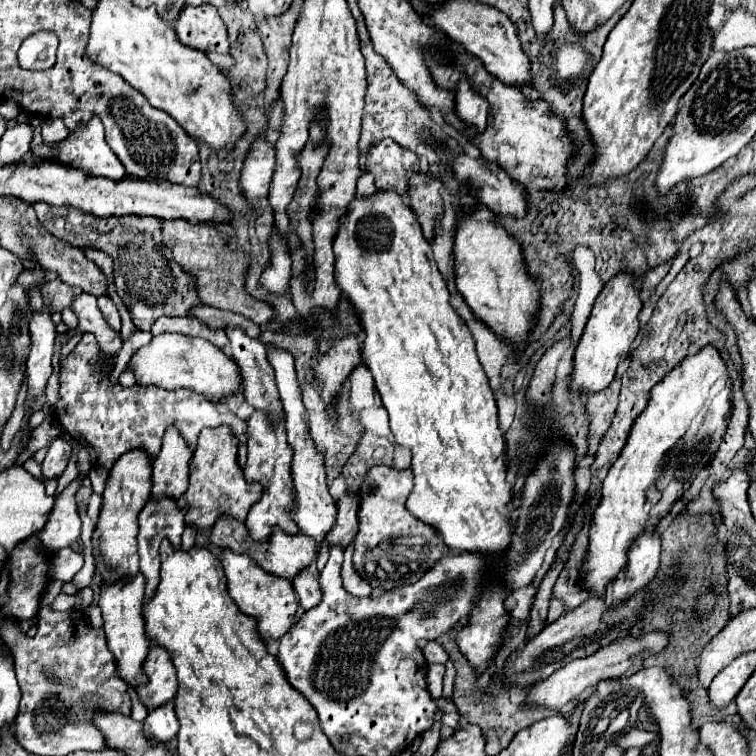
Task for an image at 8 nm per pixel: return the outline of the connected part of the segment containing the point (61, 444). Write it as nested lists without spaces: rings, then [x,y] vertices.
[[[55,439],[49,445],[49,451],[41,463],[41,471],[45,479],[57,479],[67,467],[67,461],[71,457],[71,445],[63,439]]]

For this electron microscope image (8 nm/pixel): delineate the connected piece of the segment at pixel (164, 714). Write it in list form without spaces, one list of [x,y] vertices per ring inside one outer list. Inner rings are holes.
[[[169,701],[163,707],[149,711],[147,719],[143,721],[143,729],[151,731],[151,735],[161,743],[167,743],[171,737],[175,737],[179,731],[179,721],[175,717],[175,703]]]

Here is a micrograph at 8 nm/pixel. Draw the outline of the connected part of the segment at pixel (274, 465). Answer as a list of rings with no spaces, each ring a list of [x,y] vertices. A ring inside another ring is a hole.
[[[255,411],[247,423],[249,423],[249,429],[247,429],[249,455],[247,455],[247,465],[243,473],[247,483],[263,485],[259,503],[255,503],[255,507],[251,507],[247,515],[247,521],[245,521],[247,533],[253,541],[261,541],[261,543],[271,537],[275,527],[279,527],[287,535],[297,535],[299,533],[297,523],[291,519],[291,513],[295,509],[295,487],[291,483],[291,473],[289,473],[291,447],[285,441],[285,425],[283,421],[267,423],[267,417],[263,415],[263,411]]]

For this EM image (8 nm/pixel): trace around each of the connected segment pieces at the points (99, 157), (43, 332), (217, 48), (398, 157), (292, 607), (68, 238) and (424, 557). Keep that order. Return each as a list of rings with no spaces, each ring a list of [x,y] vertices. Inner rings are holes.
[[[93,117],[87,125],[79,125],[65,141],[51,147],[55,149],[59,161],[81,169],[87,175],[109,179],[123,179],[127,175],[123,163],[119,163],[117,155],[105,141],[99,117]]]
[[[45,303],[43,309],[33,311],[31,323],[29,323],[29,335],[31,335],[31,351],[27,357],[27,379],[29,379],[29,393],[25,405],[33,401],[33,397],[39,397],[45,393],[47,379],[51,377],[51,357],[55,347],[55,323],[51,319],[51,307]]]
[[[213,5],[185,7],[177,19],[177,35],[183,45],[205,53],[229,53],[227,27]]]
[[[383,139],[383,143],[371,147],[367,171],[373,173],[379,191],[395,189],[399,195],[407,195],[409,175],[419,173],[419,157],[399,147],[393,139]]]
[[[223,551],[223,569],[229,595],[233,597],[241,613],[255,617],[259,639],[265,643],[281,639],[291,629],[299,605],[293,585],[287,583],[287,579],[275,579],[273,575],[259,571],[259,567],[255,567],[255,563],[251,563],[251,559],[247,559],[245,555],[227,555],[227,551]]]
[[[47,203],[33,205],[39,223],[57,239],[73,247],[93,247],[107,253],[115,263],[115,287],[125,307],[129,309],[135,325],[141,331],[151,331],[161,315],[183,317],[193,307],[201,305],[197,295],[195,275],[187,273],[165,247],[161,239],[161,221],[155,217],[123,215],[123,217],[97,217],[75,207],[53,207]]]
[[[373,467],[369,477],[359,489],[361,509],[359,509],[359,533],[355,537],[353,565],[355,571],[373,587],[381,591],[391,591],[419,581],[441,557],[443,541],[425,523],[419,523],[407,509],[405,501],[413,487],[411,469],[391,469]]]

